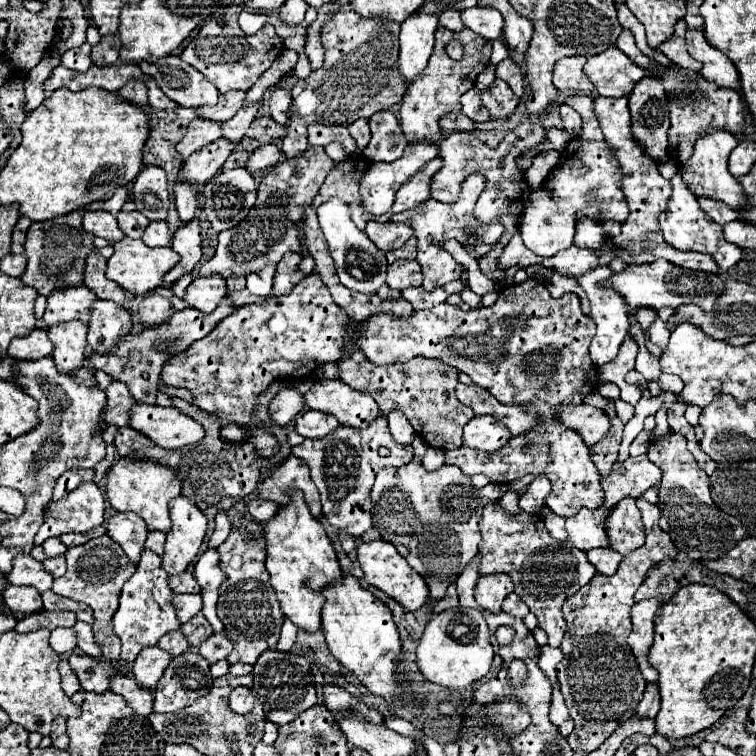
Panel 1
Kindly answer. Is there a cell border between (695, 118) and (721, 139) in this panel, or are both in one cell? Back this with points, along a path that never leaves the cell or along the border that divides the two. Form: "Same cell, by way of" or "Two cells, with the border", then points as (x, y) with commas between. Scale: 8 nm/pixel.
Two cells, with the border (680, 169), (693, 155), (697, 138), (708, 129), (725, 129), (738, 135)

